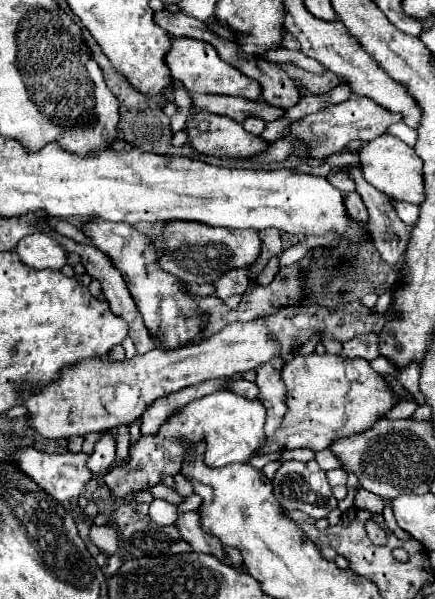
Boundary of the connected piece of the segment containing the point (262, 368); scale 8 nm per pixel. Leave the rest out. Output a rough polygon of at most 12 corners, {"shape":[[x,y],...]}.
{"shape":[[283,359],[259,365],[255,383],[267,409],[265,435],[273,437],[287,411]]}

